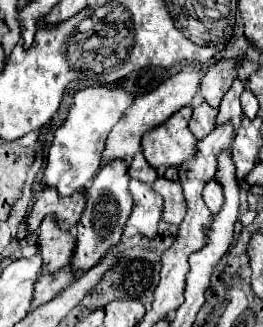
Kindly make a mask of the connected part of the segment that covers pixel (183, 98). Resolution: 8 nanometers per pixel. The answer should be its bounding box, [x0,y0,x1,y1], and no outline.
[103,64,201,160]

